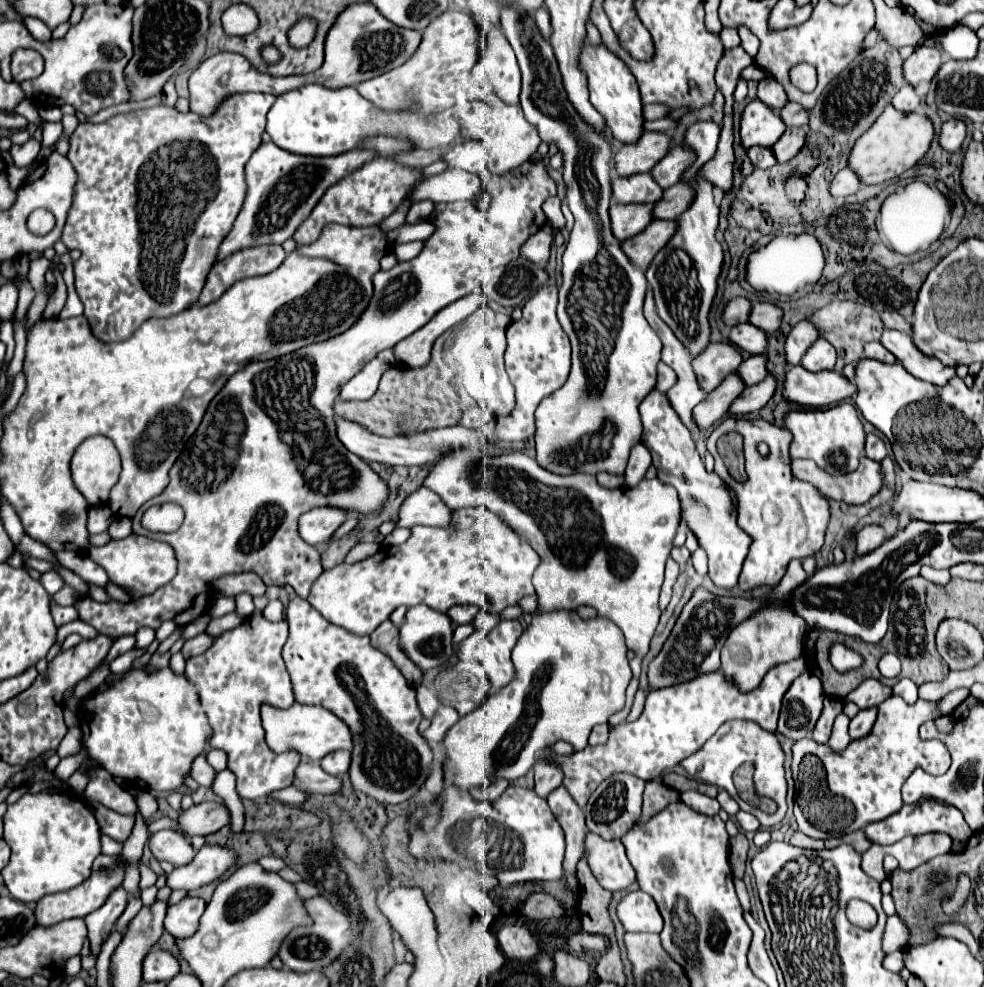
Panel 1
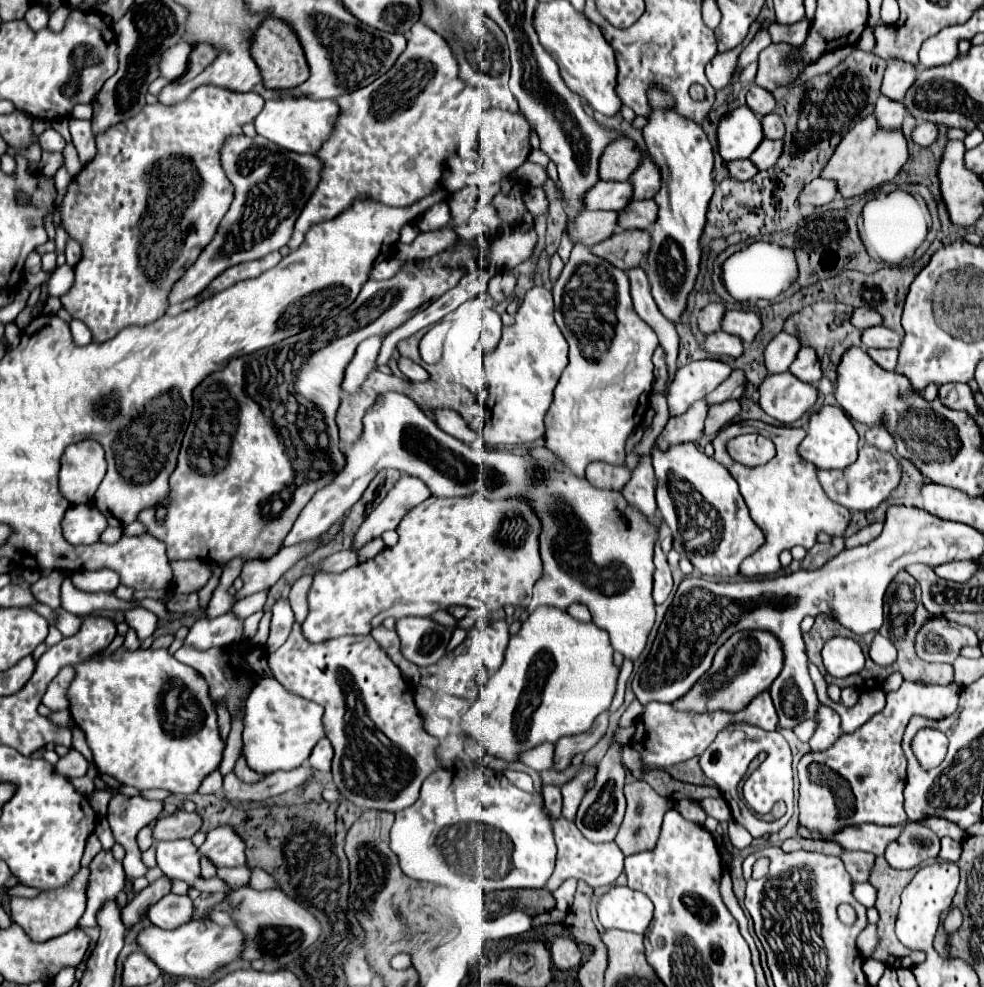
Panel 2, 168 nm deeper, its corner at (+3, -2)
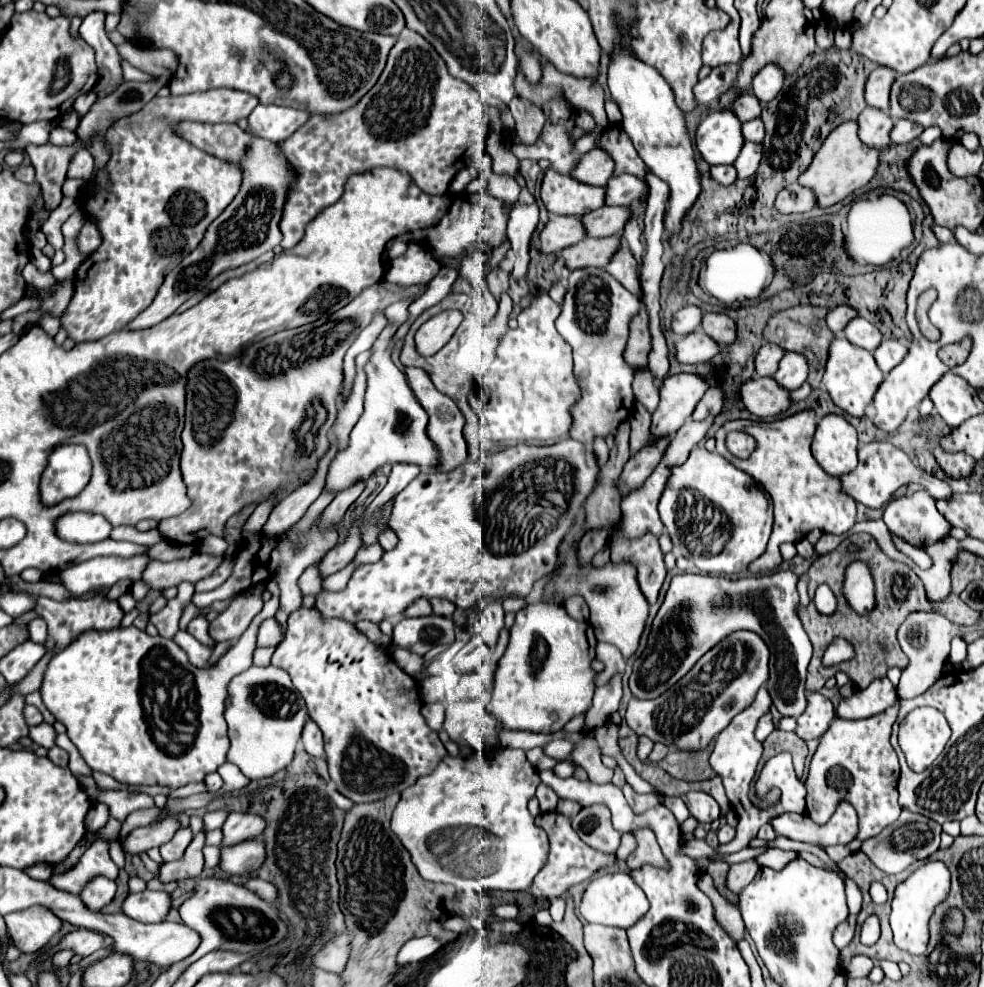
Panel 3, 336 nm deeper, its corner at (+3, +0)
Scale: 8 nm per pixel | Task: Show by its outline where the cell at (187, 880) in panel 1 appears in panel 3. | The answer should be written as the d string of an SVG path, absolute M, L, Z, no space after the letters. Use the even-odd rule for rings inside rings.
M229 813L223 823L223 841L225 845L237 845L237 841L249 841L257 839L265 829L265 819L259 815L247 815L247 813Z

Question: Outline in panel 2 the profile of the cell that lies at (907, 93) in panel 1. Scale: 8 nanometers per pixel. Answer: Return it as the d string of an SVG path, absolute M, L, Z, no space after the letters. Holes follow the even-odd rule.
M877 99L875 103L875 111L873 111L875 119L877 119L877 127L885 129L885 131L893 131L899 129L905 117L905 107L901 107L899 101L893 99Z

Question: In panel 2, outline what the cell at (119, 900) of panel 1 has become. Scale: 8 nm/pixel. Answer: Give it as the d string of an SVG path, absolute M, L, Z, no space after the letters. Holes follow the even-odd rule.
M99 851L89 863L91 875L87 881L87 907L79 919L81 927L95 927L93 911L101 907L101 899L115 899L125 885L123 865L113 857L111 851Z

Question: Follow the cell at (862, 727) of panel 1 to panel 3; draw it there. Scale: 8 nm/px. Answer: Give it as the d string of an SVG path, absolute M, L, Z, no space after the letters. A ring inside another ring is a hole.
M887 677L875 679L867 689L853 693L851 697L839 697L837 717L847 721L873 717L897 701L897 691Z

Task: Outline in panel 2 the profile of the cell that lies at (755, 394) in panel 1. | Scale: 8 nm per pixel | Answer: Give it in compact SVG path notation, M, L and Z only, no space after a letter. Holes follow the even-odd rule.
M725 401L719 405L709 407L707 419L705 419L705 427L703 427L703 435L705 437L713 437L715 433L719 433L723 429L723 425L727 425L737 413L741 411L739 401Z

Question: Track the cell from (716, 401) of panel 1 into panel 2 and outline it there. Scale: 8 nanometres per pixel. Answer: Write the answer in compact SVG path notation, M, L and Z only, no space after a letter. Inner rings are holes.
M697 401L683 415L671 417L669 423L665 425L665 429L661 431L661 435L657 437L655 447L661 451L667 451L673 445L697 441L701 437L701 431L703 431L707 409L709 407L705 401Z

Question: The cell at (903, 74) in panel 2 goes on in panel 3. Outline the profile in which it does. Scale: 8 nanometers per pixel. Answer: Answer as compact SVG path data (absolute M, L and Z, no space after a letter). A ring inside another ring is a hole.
M877 67L869 75L869 81L865 85L867 105L877 107L881 111L889 111L889 93L891 93L891 85L893 85L895 77L897 77L897 73L893 73L893 69Z

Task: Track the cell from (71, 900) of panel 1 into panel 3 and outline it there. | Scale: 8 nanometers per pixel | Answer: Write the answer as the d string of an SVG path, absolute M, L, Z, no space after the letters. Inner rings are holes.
M33 905L29 909L9 913L5 915L5 923L15 945L23 953L39 951L63 927L63 921L57 915L53 915L51 909L43 905Z

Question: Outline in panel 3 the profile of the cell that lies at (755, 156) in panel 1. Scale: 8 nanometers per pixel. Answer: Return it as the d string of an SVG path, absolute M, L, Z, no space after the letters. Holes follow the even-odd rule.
M717 165L711 167L711 177L721 185L731 185L733 181L737 181L737 171L733 169L733 165Z

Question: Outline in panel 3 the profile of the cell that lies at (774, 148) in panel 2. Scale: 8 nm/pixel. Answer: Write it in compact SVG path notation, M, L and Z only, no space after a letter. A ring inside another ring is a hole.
M751 141L745 143L741 149L741 155L733 163L739 179L749 179L757 171L761 157L763 157L763 145L761 143L751 143Z

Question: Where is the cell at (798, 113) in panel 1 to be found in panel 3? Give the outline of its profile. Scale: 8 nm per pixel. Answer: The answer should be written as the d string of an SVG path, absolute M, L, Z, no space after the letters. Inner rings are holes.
M759 117L753 119L753 121L743 123L743 135L745 135L747 141L757 141L757 143L761 143L761 141L765 139L765 123L761 123Z

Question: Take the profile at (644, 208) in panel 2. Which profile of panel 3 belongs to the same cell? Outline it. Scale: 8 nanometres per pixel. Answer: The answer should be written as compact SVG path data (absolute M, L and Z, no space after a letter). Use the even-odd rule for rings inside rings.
M605 205L601 209L595 209L593 213L583 215L583 223L589 237L611 237L623 233L629 217L633 217L633 211L629 207Z

